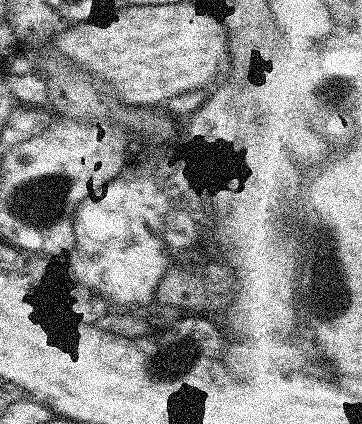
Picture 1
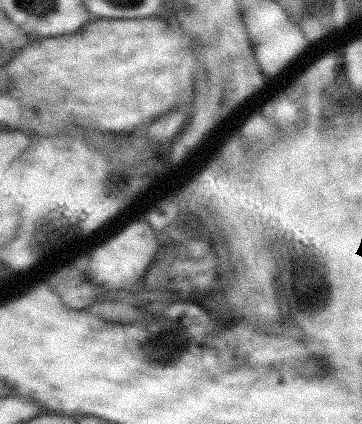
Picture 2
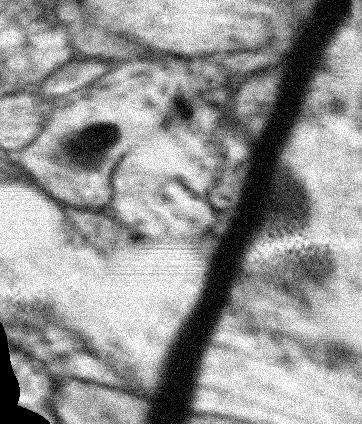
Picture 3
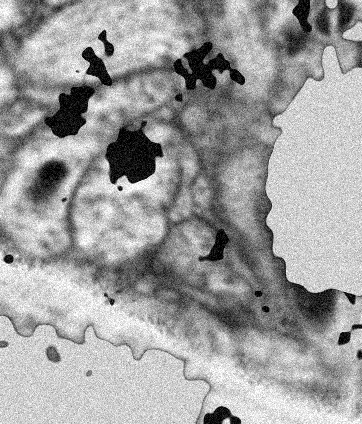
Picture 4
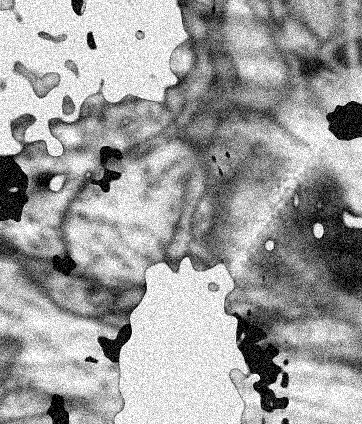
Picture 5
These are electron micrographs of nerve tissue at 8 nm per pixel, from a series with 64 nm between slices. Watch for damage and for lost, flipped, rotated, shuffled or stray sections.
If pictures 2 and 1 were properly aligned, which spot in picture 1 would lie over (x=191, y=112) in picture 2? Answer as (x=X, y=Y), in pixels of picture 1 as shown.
(x=212, y=90)

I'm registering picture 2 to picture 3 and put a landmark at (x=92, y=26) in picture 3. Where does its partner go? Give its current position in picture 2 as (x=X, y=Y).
(x=8, y=98)

